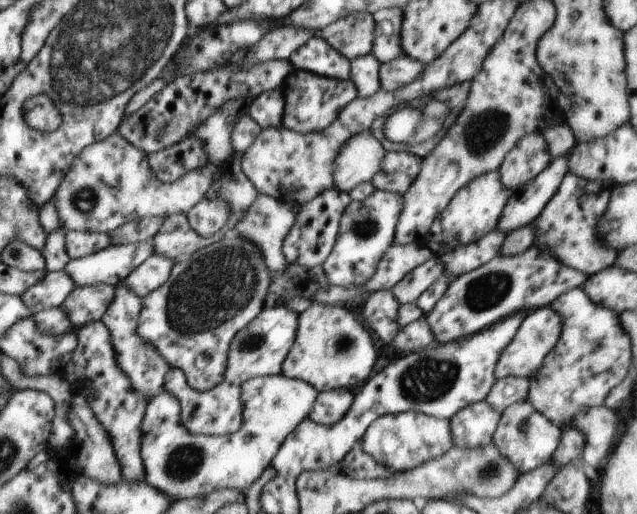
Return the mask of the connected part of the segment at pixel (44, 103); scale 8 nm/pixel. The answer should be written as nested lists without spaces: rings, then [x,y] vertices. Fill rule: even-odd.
[[[46,94],[31,96],[24,102],[23,118],[30,129],[42,133],[56,131],[64,121],[58,105]]]

